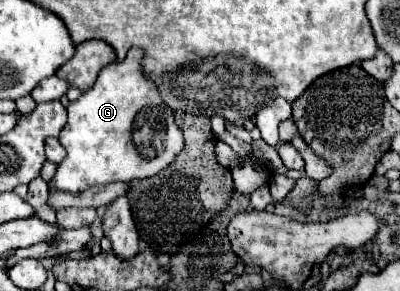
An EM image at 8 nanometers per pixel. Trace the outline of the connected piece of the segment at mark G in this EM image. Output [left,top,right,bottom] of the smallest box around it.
[49,49,183,195]

